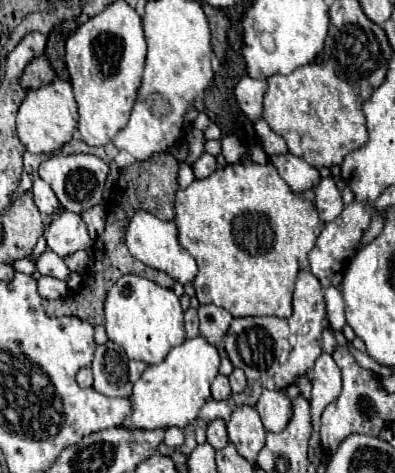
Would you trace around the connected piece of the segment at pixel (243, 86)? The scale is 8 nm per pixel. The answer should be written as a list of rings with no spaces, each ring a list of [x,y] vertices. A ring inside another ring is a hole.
[[[243,76],[237,86],[235,86],[235,96],[237,96],[237,104],[239,108],[245,112],[245,116],[249,120],[257,120],[261,118],[261,102],[263,102],[263,94],[265,94],[267,86],[263,80],[251,78],[251,76]]]

